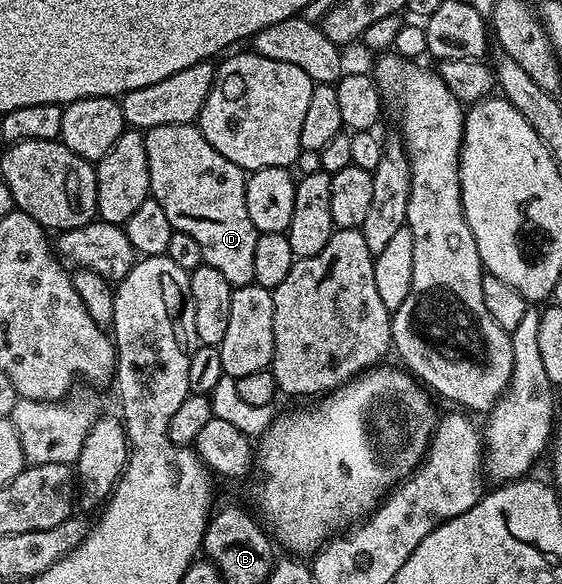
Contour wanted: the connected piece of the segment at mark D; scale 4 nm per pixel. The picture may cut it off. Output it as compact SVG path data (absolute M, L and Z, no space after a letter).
M195 123L174 126L154 126L144 132L146 162L150 162L150 196L162 206L174 232L190 234L202 250L204 263L226 278L233 288L241 288L254 281L254 242L258 235L254 222L250 222L250 210L246 210L246 173L234 166L230 158L222 158L210 142L200 133Z

